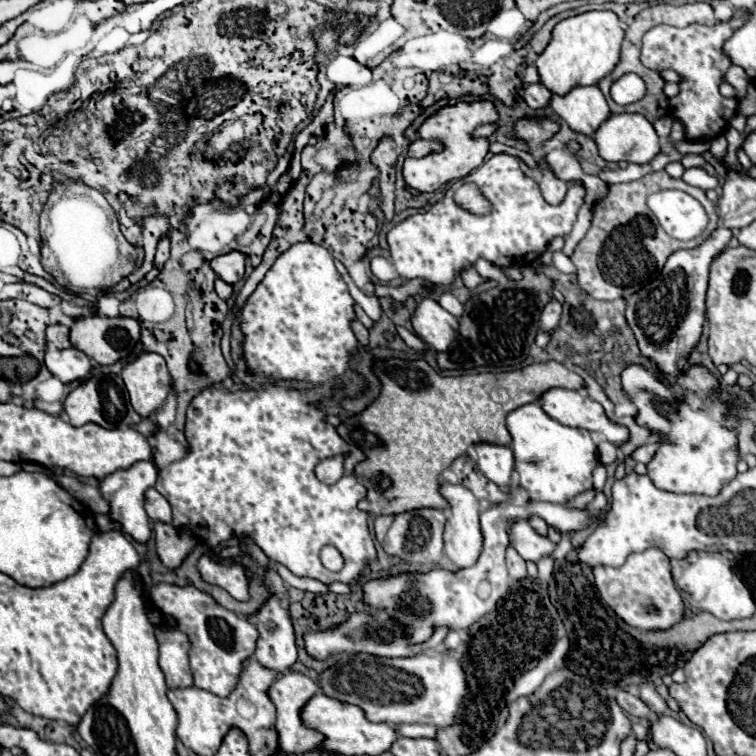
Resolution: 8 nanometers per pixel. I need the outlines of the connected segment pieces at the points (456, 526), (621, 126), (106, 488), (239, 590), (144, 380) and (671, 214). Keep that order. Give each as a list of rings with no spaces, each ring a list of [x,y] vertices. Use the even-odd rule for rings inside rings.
[[[442,481],[440,495],[448,501],[448,519],[444,527],[444,551],[458,567],[470,567],[476,563],[480,549],[482,549],[482,533],[480,533],[480,523],[478,523],[480,503],[474,497],[474,493],[466,489],[462,483]]]
[[[618,113],[610,115],[596,131],[594,141],[598,145],[598,153],[608,163],[628,161],[628,163],[648,163],[652,157],[660,153],[660,139],[652,127],[652,123],[640,113]]]
[[[154,461],[134,463],[126,471],[114,471],[110,475],[106,475],[104,479],[100,479],[100,493],[110,505],[110,513],[108,513],[110,521],[120,523],[122,533],[128,533],[136,543],[142,543],[142,545],[146,545],[152,535],[150,519],[144,511],[144,493],[146,493],[146,489],[154,487],[156,479],[158,479],[158,467],[154,465]]]
[[[204,555],[198,561],[198,571],[206,583],[214,583],[226,589],[234,599],[248,599],[248,579],[244,575],[242,565],[222,565],[216,557]]]
[[[150,351],[124,365],[122,379],[130,393],[130,403],[140,417],[150,417],[166,401],[172,381],[164,357]]]
[[[658,191],[648,196],[647,203],[662,229],[676,239],[694,239],[708,225],[704,207],[684,191]]]

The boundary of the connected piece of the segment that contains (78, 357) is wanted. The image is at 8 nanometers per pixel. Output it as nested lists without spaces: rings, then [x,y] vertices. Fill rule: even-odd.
[[[48,347],[46,355],[44,355],[44,365],[62,383],[84,379],[92,369],[88,357],[82,351],[74,349],[74,347],[64,349],[64,351],[56,351],[56,349]]]

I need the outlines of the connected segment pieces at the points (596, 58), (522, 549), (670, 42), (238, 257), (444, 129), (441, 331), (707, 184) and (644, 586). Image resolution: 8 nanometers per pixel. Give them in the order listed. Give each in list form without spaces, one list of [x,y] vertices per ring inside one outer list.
[[[586,11],[568,19],[562,19],[554,31],[548,47],[536,59],[540,71],[540,83],[552,93],[568,93],[576,85],[598,85],[614,65],[618,63],[624,29],[616,13],[612,11]]]
[[[514,519],[510,523],[510,543],[512,547],[526,559],[526,561],[538,561],[540,557],[554,551],[554,543],[536,533],[536,529],[528,523],[528,519]]]
[[[748,11],[740,17],[732,17],[728,21],[718,21],[716,25],[688,25],[684,29],[672,25],[656,25],[642,39],[642,63],[656,70],[674,70],[682,75],[680,93],[670,101],[674,109],[674,117],[684,125],[686,139],[690,141],[710,141],[716,135],[724,133],[730,117],[738,113],[738,99],[726,99],[720,95],[718,87],[726,81],[726,71],[732,63],[728,63],[728,55],[724,55],[724,43],[732,37],[736,27],[742,27],[748,21]]]
[[[230,251],[226,255],[214,257],[210,265],[220,279],[234,285],[244,275],[244,261],[246,261],[246,255],[242,251]]]
[[[478,99],[478,101],[456,101],[440,107],[434,115],[430,115],[416,135],[420,139],[430,139],[430,141],[440,141],[444,145],[442,151],[432,151],[422,159],[406,159],[402,167],[404,181],[422,193],[434,193],[440,191],[446,183],[454,179],[464,179],[464,175],[470,175],[480,163],[484,163],[488,151],[490,151],[490,141],[486,137],[472,137],[474,129],[488,123],[488,121],[498,121],[498,111],[492,101],[488,99]]]
[[[424,297],[412,313],[412,327],[436,351],[446,351],[458,333],[458,319],[432,297]]]
[[[686,169],[682,179],[688,183],[688,185],[694,185],[694,187],[700,187],[700,189],[716,189],[718,181],[716,177],[708,175],[704,169]]]
[[[648,549],[642,553],[628,555],[622,567],[596,567],[594,569],[596,587],[602,599],[632,627],[642,631],[668,629],[674,623],[682,621],[684,603],[680,589],[672,579],[670,559],[660,549]]]

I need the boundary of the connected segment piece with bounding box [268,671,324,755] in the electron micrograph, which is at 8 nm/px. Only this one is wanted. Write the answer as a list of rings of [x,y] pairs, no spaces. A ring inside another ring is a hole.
[[[288,671],[284,675],[280,675],[268,689],[268,697],[272,699],[274,707],[276,707],[276,731],[278,731],[278,737],[280,737],[280,747],[288,753],[288,755],[294,755],[294,753],[304,753],[304,751],[312,751],[316,749],[320,743],[322,743],[322,735],[314,729],[308,729],[302,725],[300,721],[300,709],[302,705],[318,693],[318,685],[302,675],[302,673],[294,673],[294,671]]]

